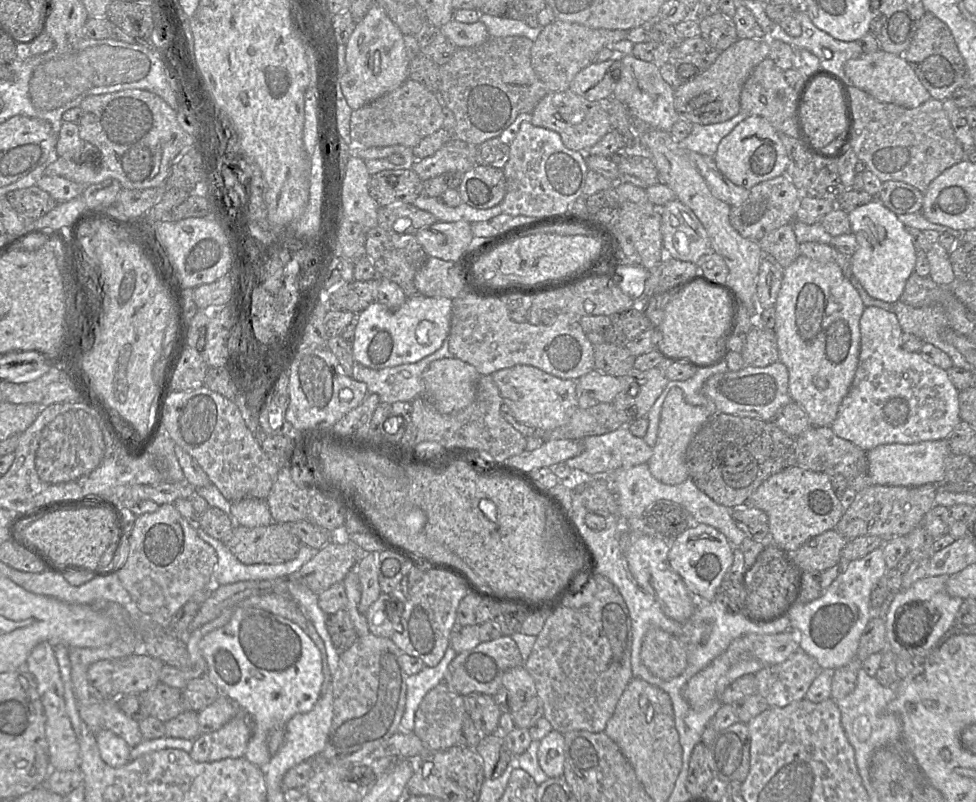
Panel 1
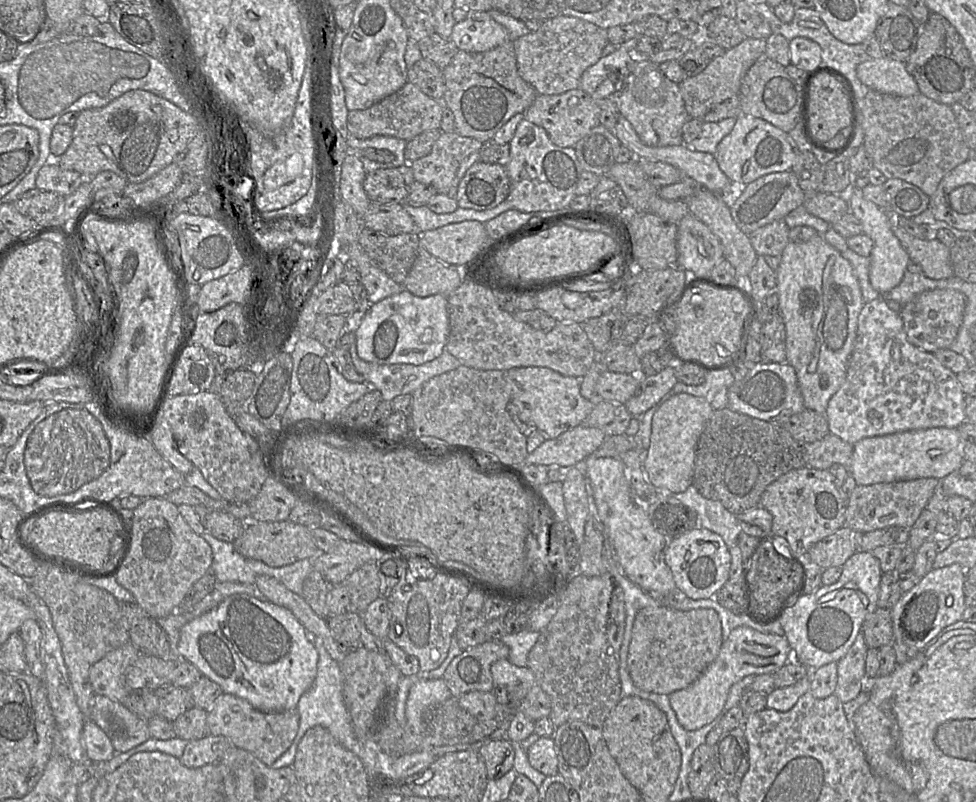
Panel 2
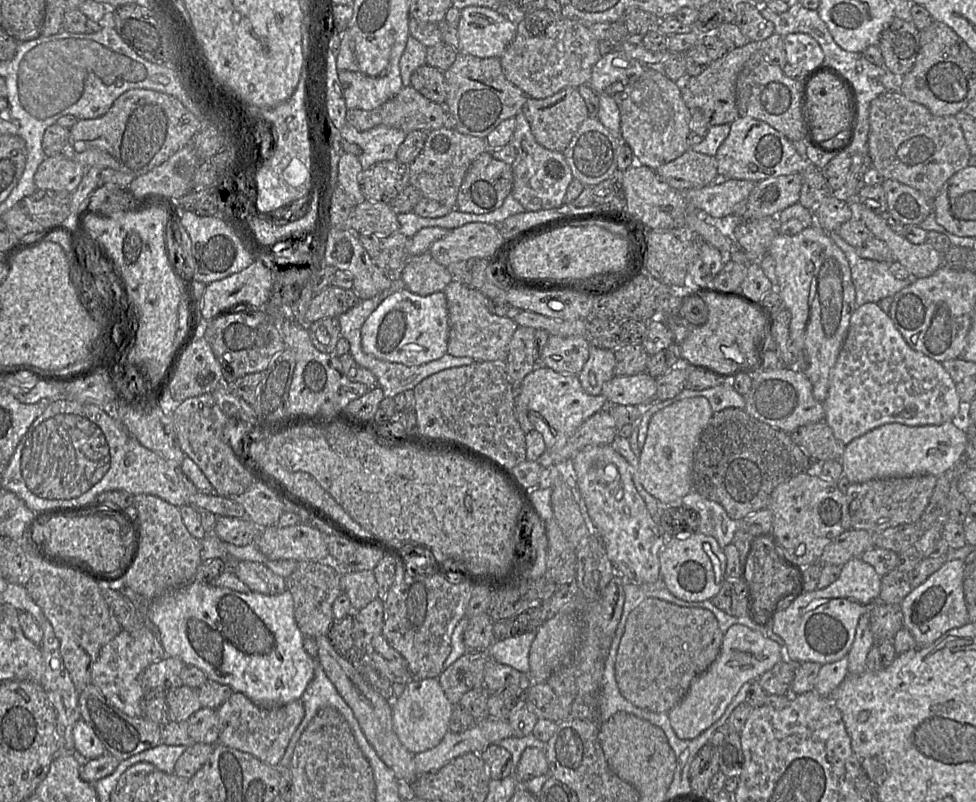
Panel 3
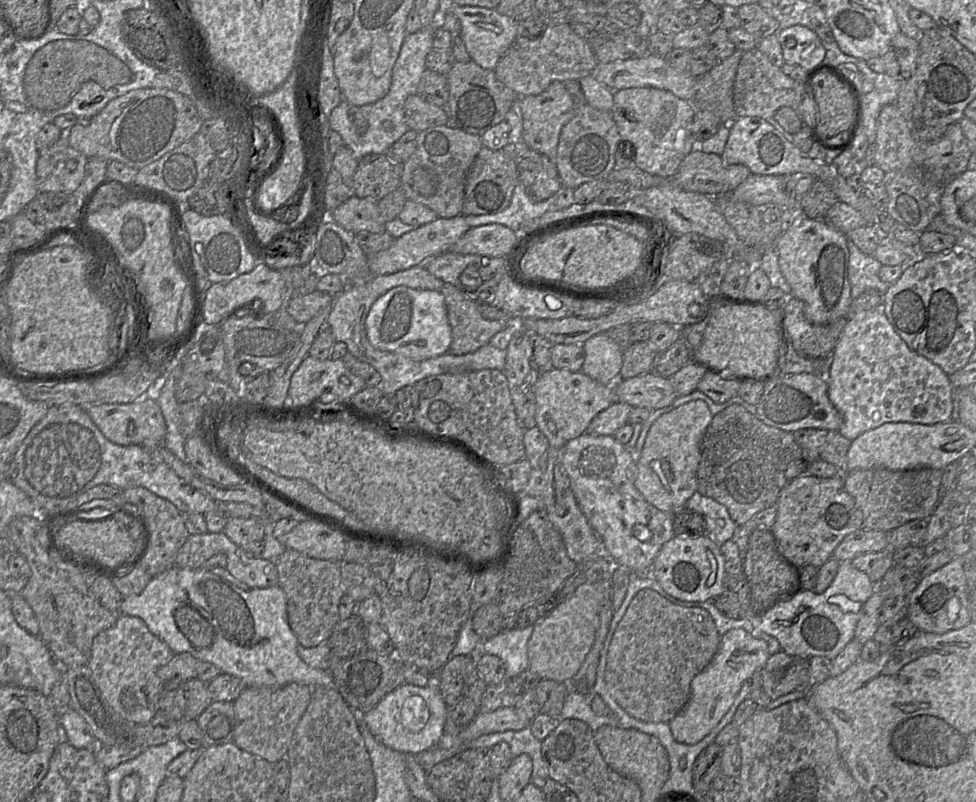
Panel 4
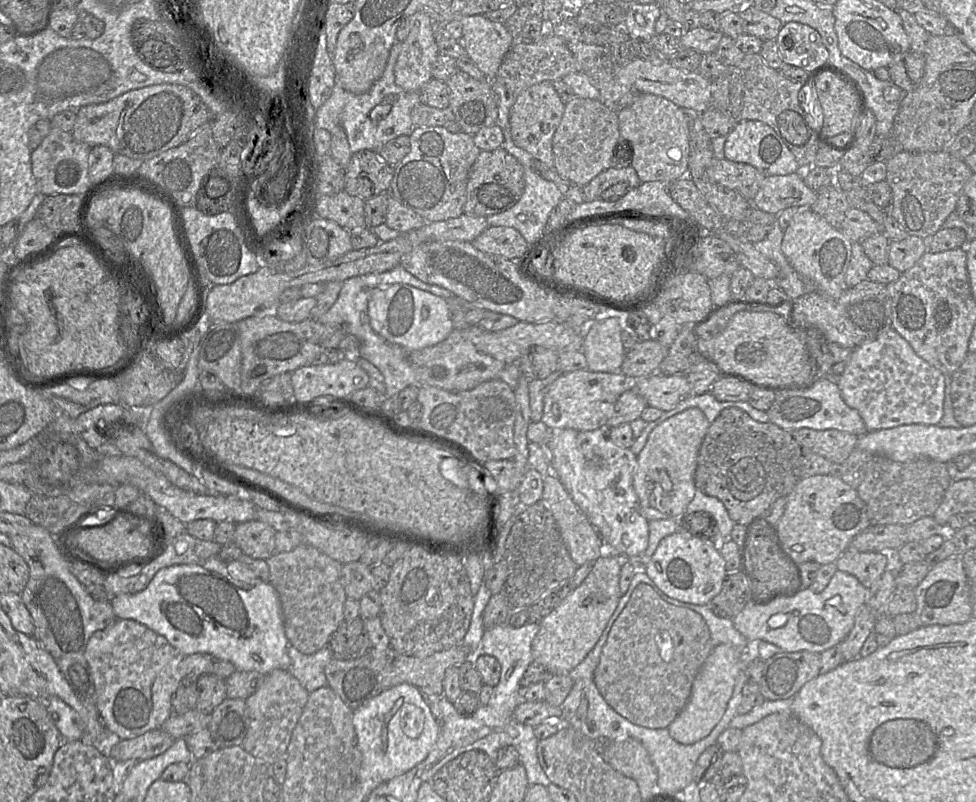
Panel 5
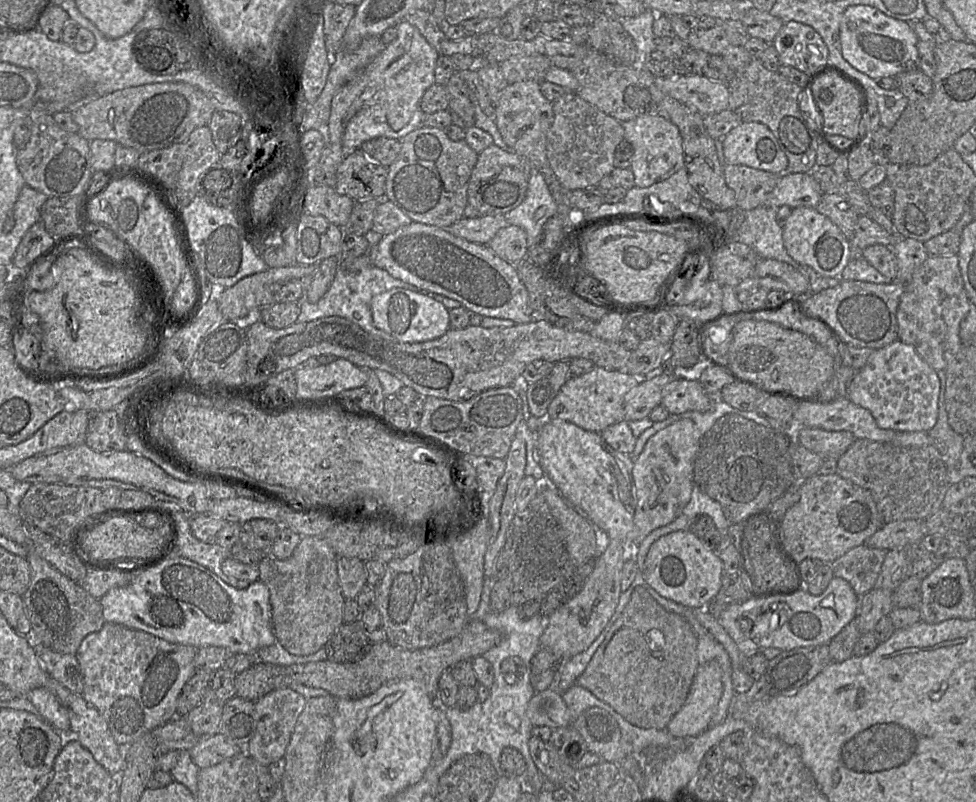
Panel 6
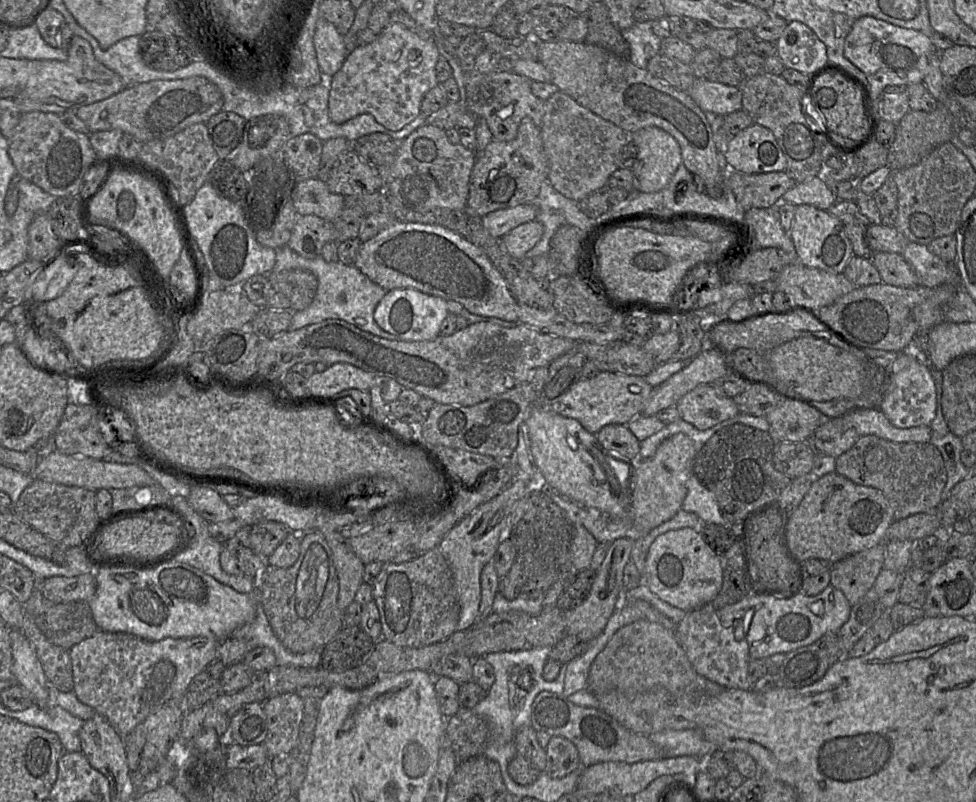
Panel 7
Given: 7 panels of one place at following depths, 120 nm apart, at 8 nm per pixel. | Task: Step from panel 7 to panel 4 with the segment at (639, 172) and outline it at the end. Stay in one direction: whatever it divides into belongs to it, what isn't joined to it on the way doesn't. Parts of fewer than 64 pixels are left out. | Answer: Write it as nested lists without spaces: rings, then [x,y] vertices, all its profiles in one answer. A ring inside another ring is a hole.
[[[651,87],[628,88],[614,92],[611,109],[621,140],[629,141],[635,149],[633,165],[641,171],[663,178],[673,178],[683,159],[697,144],[691,133],[695,107],[691,101],[683,100],[671,92]]]

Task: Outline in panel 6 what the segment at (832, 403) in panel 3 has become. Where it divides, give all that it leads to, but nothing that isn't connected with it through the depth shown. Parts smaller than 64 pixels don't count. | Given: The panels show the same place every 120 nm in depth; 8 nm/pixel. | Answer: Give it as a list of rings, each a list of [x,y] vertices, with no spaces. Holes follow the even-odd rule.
[[[899,339],[886,347],[874,350],[866,364],[857,370],[847,389],[847,398],[869,410],[880,428],[896,432],[930,431],[938,419],[939,394],[940,380],[936,371],[918,355],[912,346]]]

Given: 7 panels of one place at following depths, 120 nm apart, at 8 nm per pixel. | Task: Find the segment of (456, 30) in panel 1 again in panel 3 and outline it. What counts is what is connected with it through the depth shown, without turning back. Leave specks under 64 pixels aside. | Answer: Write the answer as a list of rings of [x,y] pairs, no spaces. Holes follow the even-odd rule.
[[[470,6],[460,12],[458,53],[500,58],[520,32],[520,23],[499,10]]]

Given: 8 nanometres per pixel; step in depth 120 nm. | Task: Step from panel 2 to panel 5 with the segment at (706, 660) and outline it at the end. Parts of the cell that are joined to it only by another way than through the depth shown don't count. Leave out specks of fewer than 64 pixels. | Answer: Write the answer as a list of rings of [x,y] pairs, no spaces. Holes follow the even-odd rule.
[[[639,584],[614,622],[603,647],[594,682],[607,703],[631,723],[668,728],[686,706],[696,675],[713,650],[709,627],[697,612],[663,600],[647,584]]]

